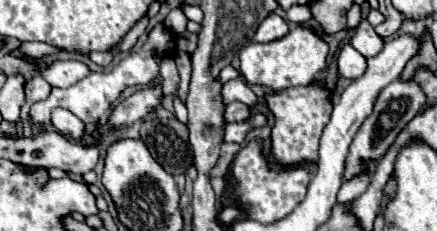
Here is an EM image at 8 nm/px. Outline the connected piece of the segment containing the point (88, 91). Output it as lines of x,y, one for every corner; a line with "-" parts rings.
158,25
158,27
154,27
150,31
146,45
138,53
126,55
112,71
90,73
88,77
80,79
76,85
72,85
68,89
52,89
52,93
50,93
50,97
46,101
40,101
40,103
32,105
30,117
38,125
46,127
46,125
50,125
50,111
54,107
64,107
64,109
72,111
76,117
82,117
84,123
96,123
104,115
104,111
108,111
112,107
112,103
118,99
118,95
120,95
120,91
124,87
128,87
128,85
150,85
152,79
158,75
158,65
154,61
154,51
158,51
162,57
172,55
174,45
176,45
176,37
170,35
170,31
166,31
164,25

